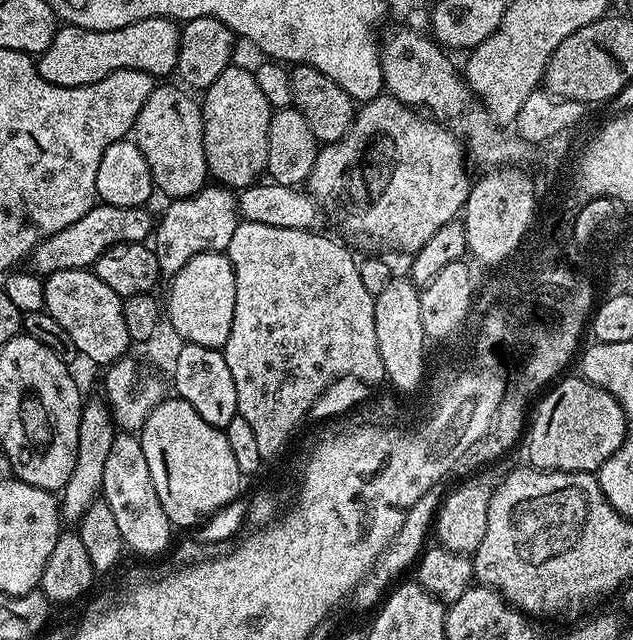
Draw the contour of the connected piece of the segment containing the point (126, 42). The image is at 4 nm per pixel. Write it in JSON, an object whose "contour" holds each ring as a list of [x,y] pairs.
{"contour":[[[154,16],[133,22],[129,26],[121,26],[117,30],[89,30],[76,24],[64,23],[56,27],[53,42],[43,52],[38,53],[37,67],[45,82],[53,82],[53,86],[76,88],[93,82],[101,82],[110,72],[117,70],[141,70],[156,78],[167,78],[177,69],[179,57],[180,25],[167,16]]]}

